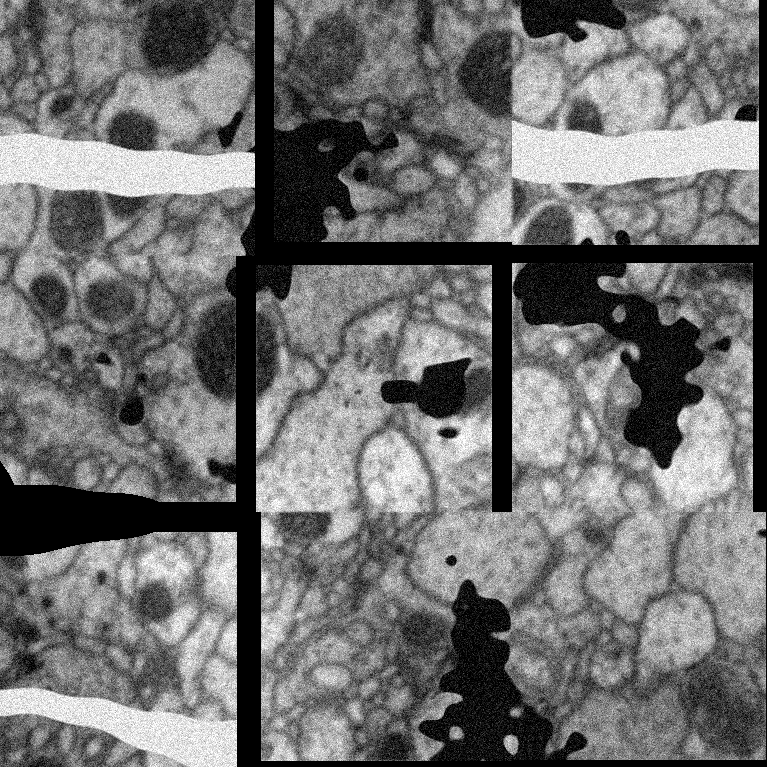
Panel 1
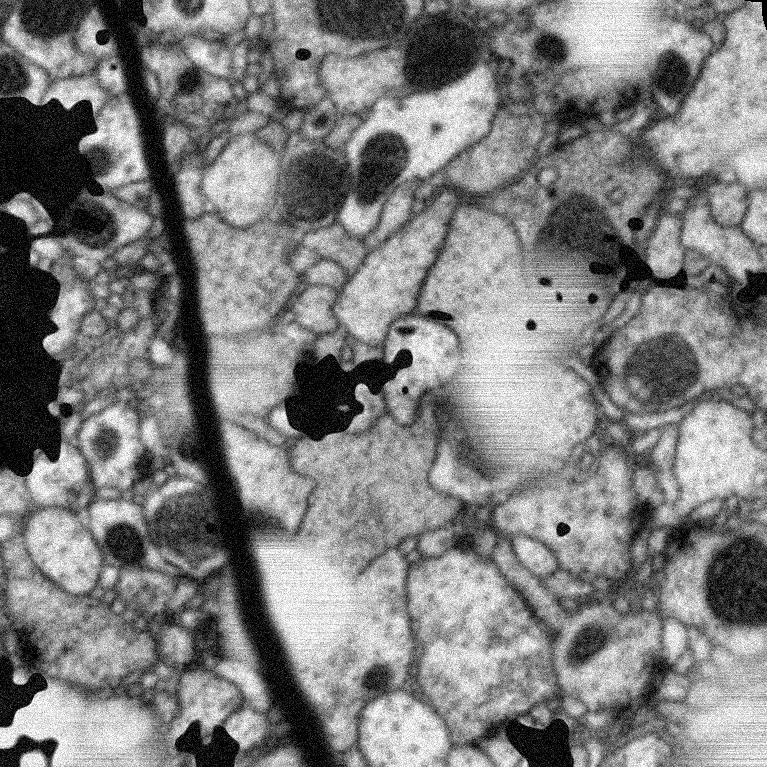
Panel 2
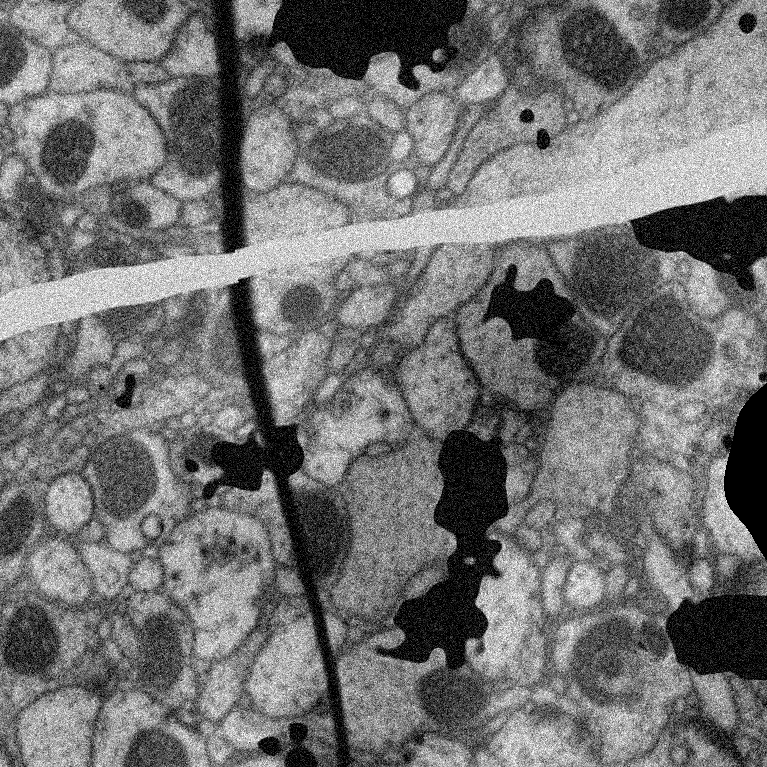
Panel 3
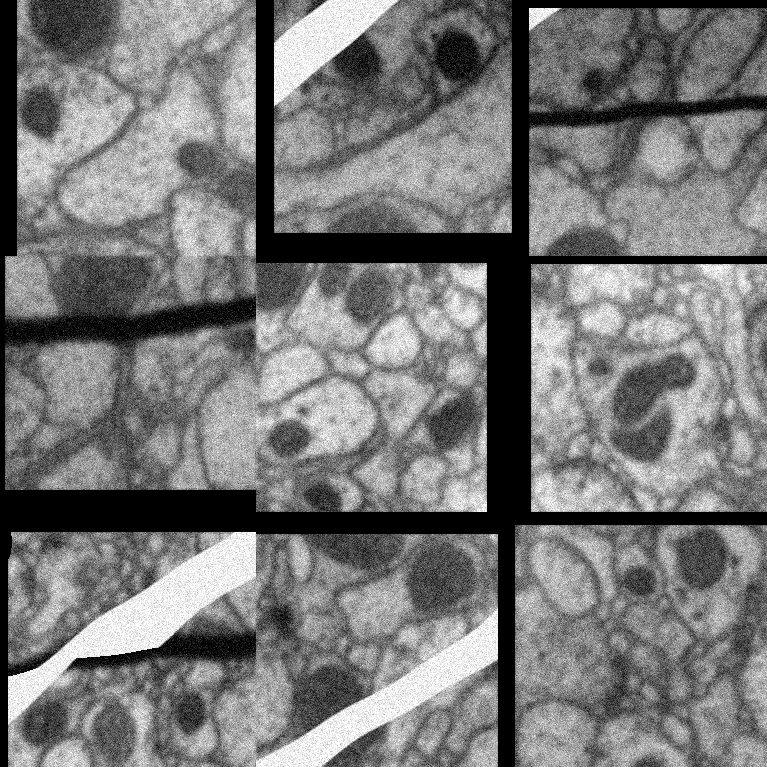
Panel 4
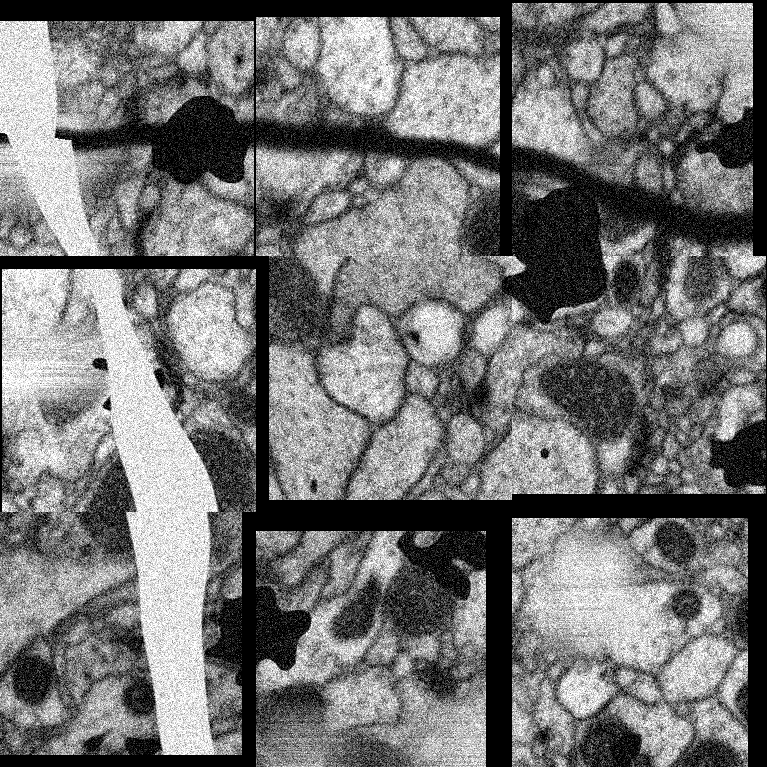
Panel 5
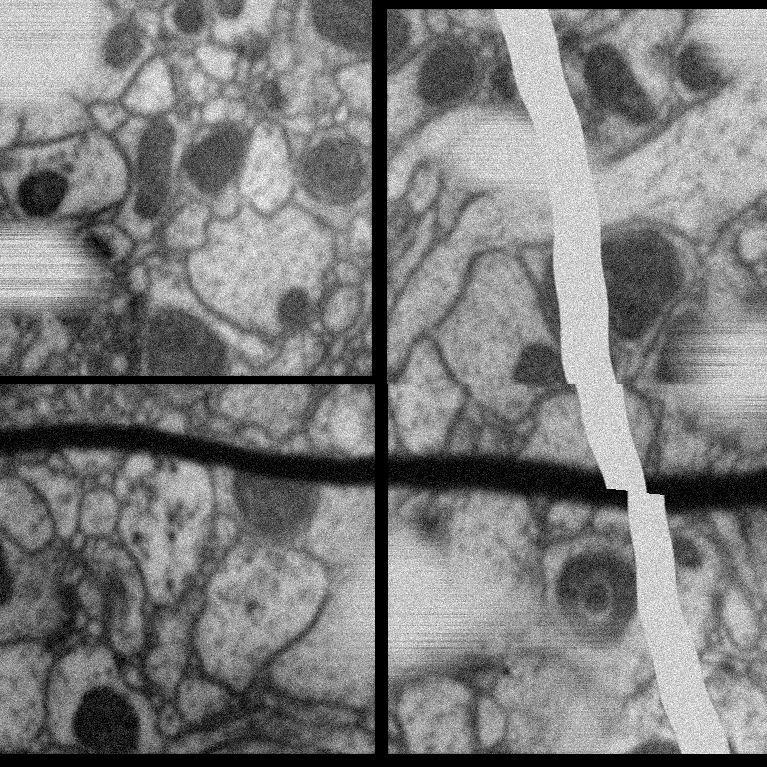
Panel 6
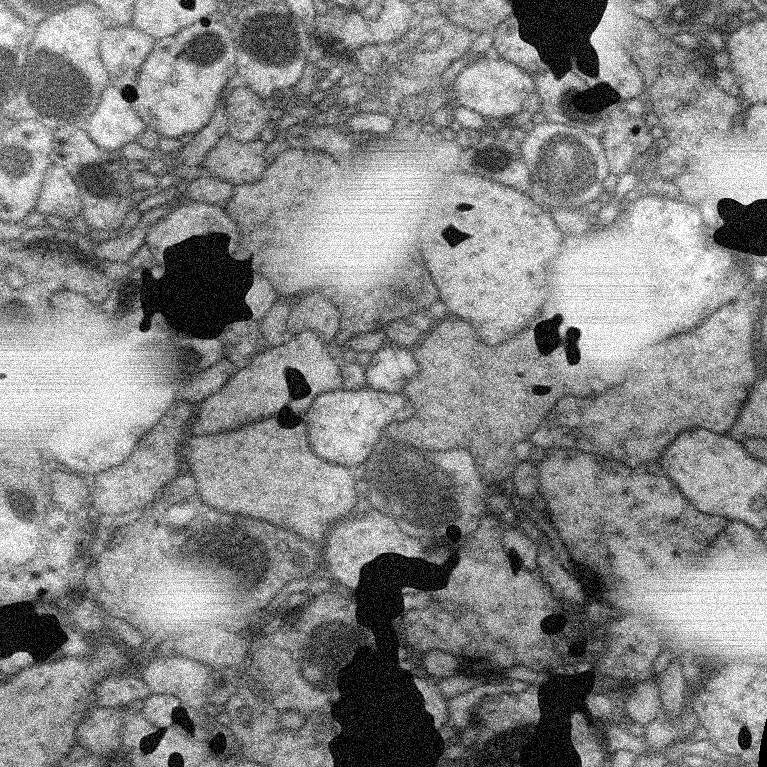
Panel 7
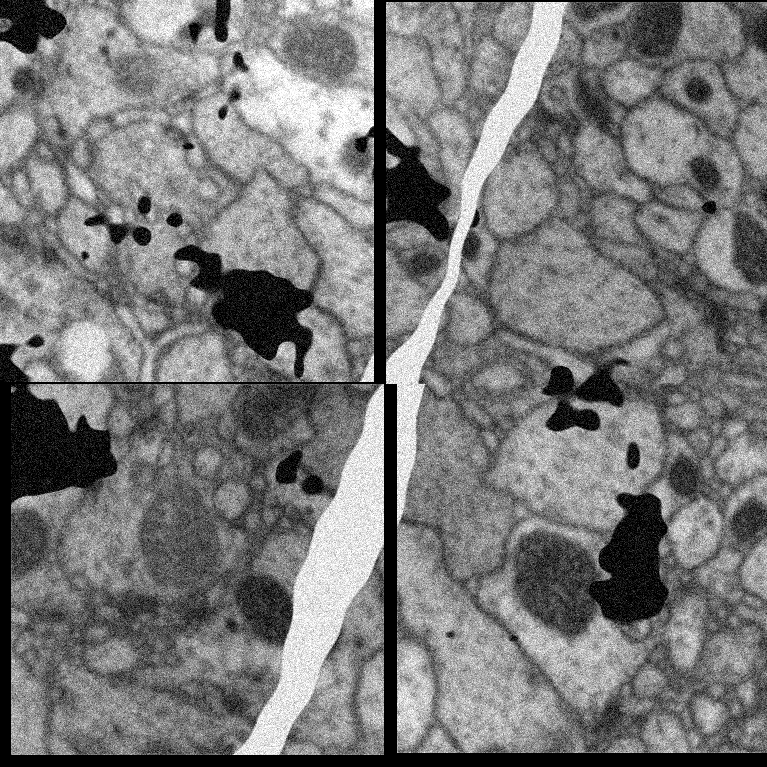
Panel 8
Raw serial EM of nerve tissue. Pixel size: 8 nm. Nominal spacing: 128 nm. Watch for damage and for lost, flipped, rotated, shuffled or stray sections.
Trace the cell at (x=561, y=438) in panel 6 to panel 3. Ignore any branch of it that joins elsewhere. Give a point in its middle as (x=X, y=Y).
(x=584, y=459)

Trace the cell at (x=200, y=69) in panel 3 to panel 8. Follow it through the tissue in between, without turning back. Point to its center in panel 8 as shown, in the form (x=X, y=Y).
(x=628, y=82)

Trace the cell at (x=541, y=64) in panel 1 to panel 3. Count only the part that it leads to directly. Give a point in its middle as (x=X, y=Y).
(x=79, y=67)

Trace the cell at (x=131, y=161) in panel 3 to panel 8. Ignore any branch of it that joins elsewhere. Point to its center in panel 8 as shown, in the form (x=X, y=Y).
(x=662, y=143)

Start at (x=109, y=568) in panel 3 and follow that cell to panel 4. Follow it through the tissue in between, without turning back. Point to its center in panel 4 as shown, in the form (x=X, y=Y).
(x=598, y=552)

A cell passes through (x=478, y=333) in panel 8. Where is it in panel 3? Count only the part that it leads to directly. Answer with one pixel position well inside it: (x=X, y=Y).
(x=367, y=308)

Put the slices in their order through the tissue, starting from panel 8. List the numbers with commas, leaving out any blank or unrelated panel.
8, 1, 7, 2, 5, 4, 6, 3

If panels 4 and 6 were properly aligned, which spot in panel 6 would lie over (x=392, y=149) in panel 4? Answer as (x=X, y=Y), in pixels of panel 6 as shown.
(x=635, y=165)

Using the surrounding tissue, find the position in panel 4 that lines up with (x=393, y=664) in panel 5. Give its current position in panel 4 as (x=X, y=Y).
(x=339, y=643)

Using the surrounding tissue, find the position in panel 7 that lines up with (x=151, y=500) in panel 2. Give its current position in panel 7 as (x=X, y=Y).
(x=542, y=137)

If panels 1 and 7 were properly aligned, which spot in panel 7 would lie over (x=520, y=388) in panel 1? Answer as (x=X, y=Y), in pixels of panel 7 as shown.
(x=347, y=533)

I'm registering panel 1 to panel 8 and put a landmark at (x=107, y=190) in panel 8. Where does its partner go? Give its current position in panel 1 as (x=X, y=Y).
(x=96, y=745)

